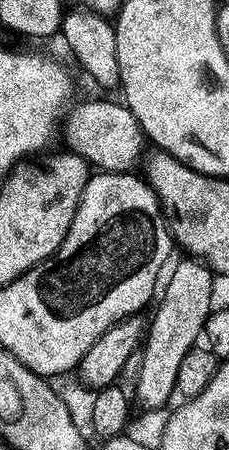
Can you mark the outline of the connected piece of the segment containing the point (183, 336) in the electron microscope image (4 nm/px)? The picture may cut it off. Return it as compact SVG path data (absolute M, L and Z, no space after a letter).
M182 257L178 264L173 264L174 272L166 283L166 292L157 300L158 308L154 311L154 320L148 323L144 346L140 351L142 364L138 367L138 384L133 394L136 403L154 411L162 407L170 398L175 398L180 373L180 361L203 338L206 330L206 318L210 316L209 297L213 274L204 262L193 257Z

